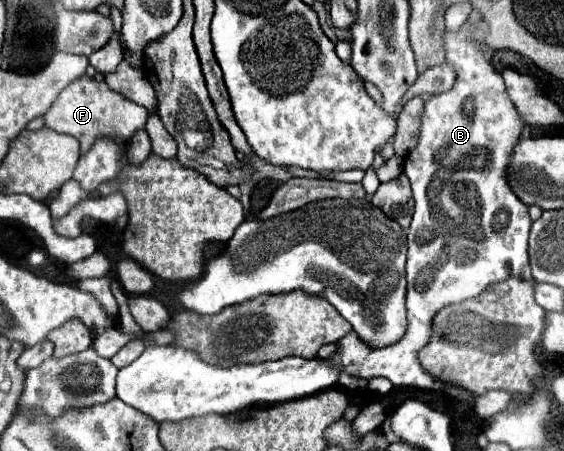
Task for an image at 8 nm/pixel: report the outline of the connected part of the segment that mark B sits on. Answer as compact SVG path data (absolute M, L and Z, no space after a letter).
M467 22L459 34L451 34L447 32L445 34L445 48L447 48L447 60L455 66L457 70L457 82L455 86L449 90L449 92L443 92L439 96L431 96L425 100L425 110L423 110L423 116L421 116L421 130L419 130L419 144L411 150L411 154L405 158L405 174L411 182L411 188L413 188L413 198L415 198L415 214L413 214L413 222L411 226L407 228L407 246L409 246L409 252L407 252L407 332L405 336L397 342L397 344L391 344L391 346L385 346L385 348L369 348L369 344L365 344L365 340L361 340L357 336L357 332L349 332L347 336L343 336L337 346L339 350L331 356L331 358L313 358L313 360L305 360L305 358L297 358L297 356L287 356L287 358L281 358L281 360L275 360L275 362L263 362L263 364L241 364L241 366L233 366L233 368L217 368L217 366L211 366L211 364L205 364L195 352L191 350L185 350L185 348L175 348L175 346L147 346L145 352L135 360L131 362L129 366L121 368L119 370L119 376L117 376L117 398L123 400L125 404L141 410L143 414L147 414L149 418L153 418L157 424L161 422L179 422L183 418L193 418L193 416L205 416L205 414L231 414L231 412L237 412L237 410L243 410L255 402L267 402L267 404L277 404L277 402L287 402L287 400L295 400L295 398L303 398L303 396L311 396L315 392L321 392L321 390L327 390L331 386L337 384L339 380L339 374L345 372L349 376L357 376L357 378L377 378L377 376L383 376L383 378L389 378L395 386L413 386L413 388L425 388L425 390L435 390L437 388L437 378L433 378L429 372L425 372L419 364L419 350L425 348L425 344L429 344L431 340L431 326L433 326L433 316L441 310L441 308L447 308L449 304L457 304L457 302L463 302L467 298L475 298L479 296L487 286L491 284L497 284L497 282L503 282L511 276L515 278L521 278L521 280L531 280L531 270L529 270L529 258L527 258L527 238L529 238L529 228L531 228L531 218L529 218L529 206L525 206L509 188L507 180L503 178L503 168L509 164L509 158L511 158L511 152L513 152L513 146L517 144L517 140L521 138L521 132L525 130L525 122L521 120L515 104L509 100L507 96L507 90L505 90L505 84L503 84L503 78L501 74L493 68L493 64L485 58L483 50L481 50L481 42L485 38L485 30L487 28L481 28L481 22L479 24L471 24Z

